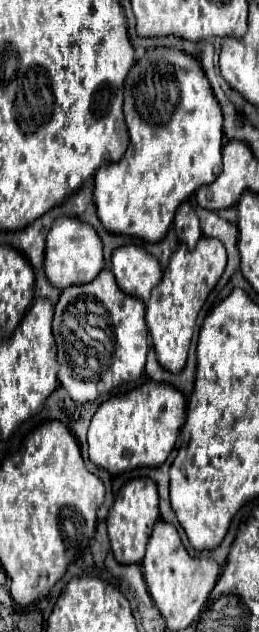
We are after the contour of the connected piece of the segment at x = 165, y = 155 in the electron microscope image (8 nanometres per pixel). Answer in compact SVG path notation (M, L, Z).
M154 48L150 50L140 62L136 62L126 78L126 88L124 88L124 116L126 116L126 126L128 126L128 134L130 134L130 144L126 154L122 156L120 162L114 164L106 164L96 172L96 184L94 184L94 202L96 202L96 210L98 210L98 218L104 224L104 228L108 228L108 232L112 234L124 234L124 236L134 236L146 242L160 242L172 220L176 214L176 208L188 200L200 186L204 184L212 184L212 180L216 180L216 176L222 170L222 110L214 98L214 92L210 88L210 82L204 74L204 70L200 68L200 62L184 52L172 50L172 48Z

